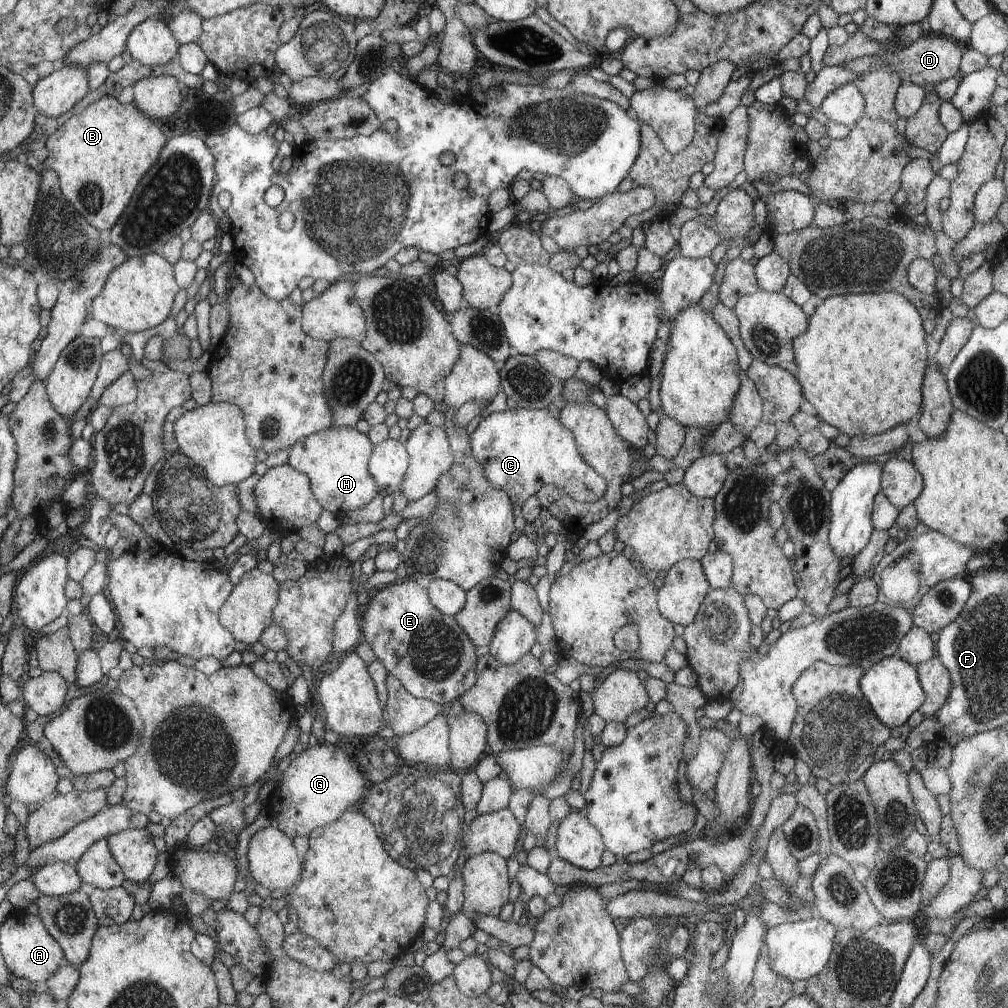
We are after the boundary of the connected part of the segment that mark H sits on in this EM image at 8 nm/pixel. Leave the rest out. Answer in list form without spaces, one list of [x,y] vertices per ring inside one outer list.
[[[330,428],[312,434],[293,445],[287,465],[306,474],[317,498],[327,511],[338,516],[338,512],[348,512],[363,508],[376,496],[376,482],[369,471],[372,442],[357,428]]]

